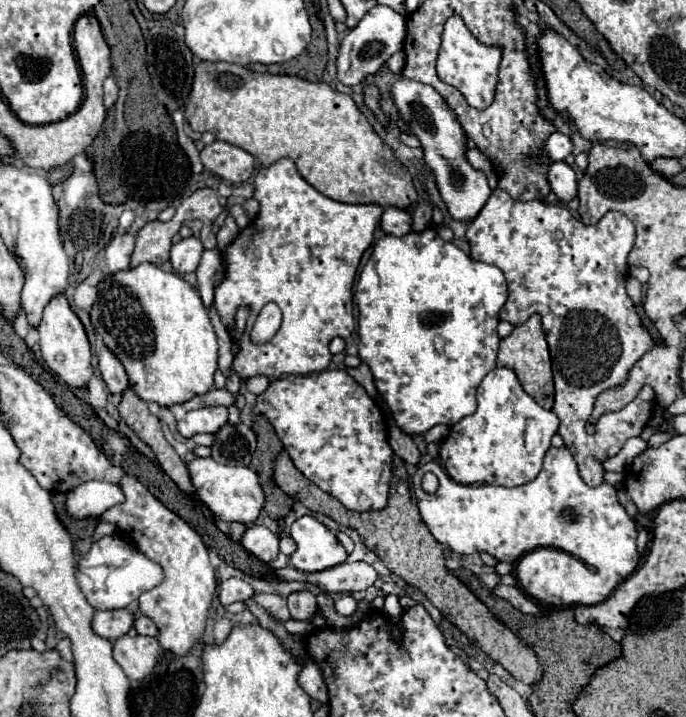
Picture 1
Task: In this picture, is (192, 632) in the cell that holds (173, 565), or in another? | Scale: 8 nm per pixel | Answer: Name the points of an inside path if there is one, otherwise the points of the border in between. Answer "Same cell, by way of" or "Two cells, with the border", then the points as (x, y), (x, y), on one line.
Same cell, by way of (193, 592), (200, 620)

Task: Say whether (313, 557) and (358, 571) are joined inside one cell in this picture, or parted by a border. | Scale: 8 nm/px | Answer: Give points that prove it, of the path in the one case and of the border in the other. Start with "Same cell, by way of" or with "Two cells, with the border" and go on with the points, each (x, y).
Two cells, with the border (289, 566), (296, 568), (300, 573), (313, 573), (332, 568), (346, 561)

